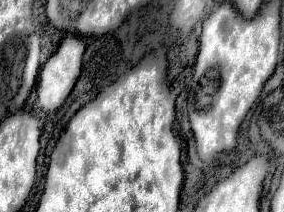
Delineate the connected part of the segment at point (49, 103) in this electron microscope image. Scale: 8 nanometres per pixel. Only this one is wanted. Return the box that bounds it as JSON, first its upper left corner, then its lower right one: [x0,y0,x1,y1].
[37,37,85,111]

